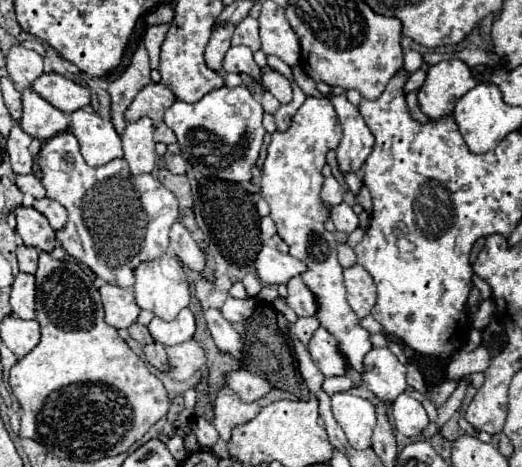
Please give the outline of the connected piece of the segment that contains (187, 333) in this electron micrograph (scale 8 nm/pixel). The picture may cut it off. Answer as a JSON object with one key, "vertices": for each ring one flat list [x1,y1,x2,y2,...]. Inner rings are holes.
{"vertices":[[183,309,173,321,163,321,155,317,149,323,149,333,157,343,163,345,179,345,193,337,195,333,195,317,191,309]]}

